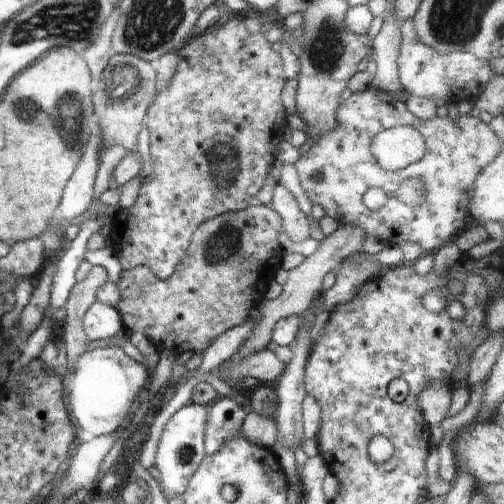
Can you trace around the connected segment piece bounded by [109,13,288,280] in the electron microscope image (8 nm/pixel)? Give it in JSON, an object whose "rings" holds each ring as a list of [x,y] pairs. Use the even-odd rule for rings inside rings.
{"rings":[[[229,13],[216,26],[192,37],[186,44],[178,47],[177,51],[180,52],[181,57],[173,79],[170,79],[165,89],[162,89],[155,96],[154,104],[147,109],[148,114],[146,114],[143,121],[144,128],[149,131],[149,150],[154,168],[153,176],[150,181],[142,184],[136,204],[132,208],[123,210],[120,216],[111,220],[113,232],[111,232],[109,237],[109,245],[116,257],[118,257],[123,270],[134,269],[139,265],[143,265],[152,271],[157,278],[162,278],[163,280],[167,280],[174,274],[178,262],[184,257],[190,245],[194,230],[199,225],[216,216],[246,209],[255,202],[258,192],[267,182],[267,175],[272,164],[277,160],[278,147],[285,138],[285,129],[288,126],[288,114],[281,98],[282,90],[288,80],[283,69],[282,55],[272,50],[272,44],[266,40],[261,32],[250,34],[246,29],[244,19],[240,20],[235,13]]]}

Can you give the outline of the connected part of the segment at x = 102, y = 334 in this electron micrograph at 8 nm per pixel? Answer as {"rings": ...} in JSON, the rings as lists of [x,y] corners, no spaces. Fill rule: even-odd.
{"rings":[[[97,300],[83,315],[82,325],[85,336],[94,341],[124,333],[124,326],[117,310]]]}

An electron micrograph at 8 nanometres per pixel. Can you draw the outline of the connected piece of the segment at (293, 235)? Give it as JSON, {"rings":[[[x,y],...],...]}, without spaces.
{"rings":[[[282,185],[275,186],[270,207],[281,219],[282,233],[292,241],[301,241],[315,236],[311,222],[299,208],[295,197]]]}

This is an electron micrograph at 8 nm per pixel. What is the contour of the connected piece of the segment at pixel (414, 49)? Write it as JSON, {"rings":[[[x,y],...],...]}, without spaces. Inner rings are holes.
{"rings":[[[413,18],[400,26],[401,46],[398,56],[399,82],[411,96],[426,99],[442,98],[448,103],[475,101],[486,89],[490,80],[498,74],[493,72],[488,61],[474,57],[467,51],[455,51],[440,55],[417,40]]]}

